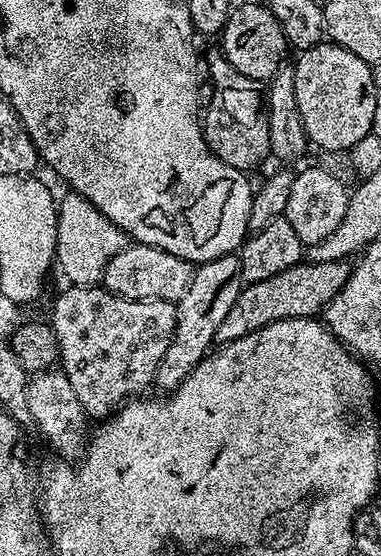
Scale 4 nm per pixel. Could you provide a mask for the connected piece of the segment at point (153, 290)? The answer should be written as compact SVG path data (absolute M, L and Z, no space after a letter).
M131 242L118 251L103 269L101 286L125 299L159 299L177 304L178 298L188 289L188 281L194 276L194 267L185 259L176 257L159 247L147 243Z

